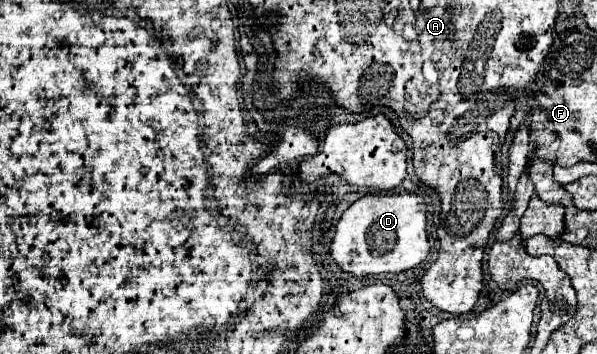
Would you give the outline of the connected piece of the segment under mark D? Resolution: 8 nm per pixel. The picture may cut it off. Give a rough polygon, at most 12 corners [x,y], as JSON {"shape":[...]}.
{"shape":[[366,193],[336,225],[334,261],[400,273],[428,251],[426,199]]}

